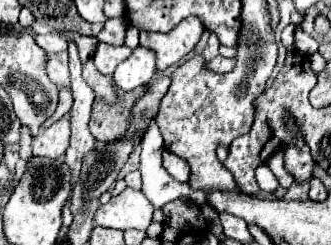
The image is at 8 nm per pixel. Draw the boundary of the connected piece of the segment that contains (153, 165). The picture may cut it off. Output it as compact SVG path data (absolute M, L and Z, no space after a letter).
M155 118L151 120L141 140L141 166L139 166L143 180L141 192L155 208L161 208L175 198L189 198L198 205L207 203L206 192L193 190L189 188L189 183L175 182L171 176L167 176L167 170L161 164L161 154L165 146Z

